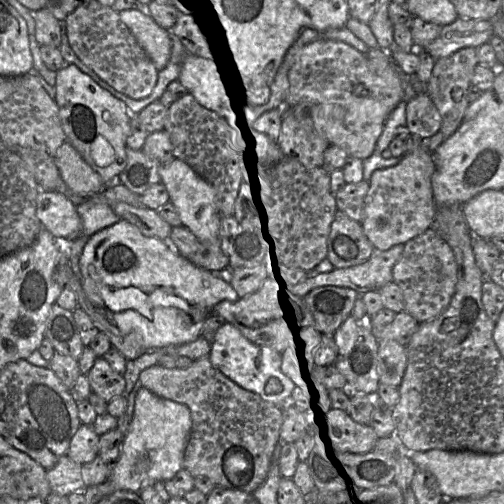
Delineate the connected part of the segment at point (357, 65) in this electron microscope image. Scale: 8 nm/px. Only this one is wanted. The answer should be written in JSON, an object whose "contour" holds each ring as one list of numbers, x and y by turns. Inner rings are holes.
{"contour":[[317,39,301,50,288,73,289,92,287,101,292,107,296,102,309,104,309,115,316,131,329,143,347,151,351,157,365,160,377,145,387,118,403,99,407,101,419,86,416,79,406,82,397,64,390,59,370,59,350,44,331,39]]}

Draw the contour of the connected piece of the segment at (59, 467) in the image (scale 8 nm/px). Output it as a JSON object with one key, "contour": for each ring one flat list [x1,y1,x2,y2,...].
{"contour":[[68,456,59,458,57,464,46,473,52,493,69,496,75,492,84,492,88,487,83,481,81,470,82,465]]}

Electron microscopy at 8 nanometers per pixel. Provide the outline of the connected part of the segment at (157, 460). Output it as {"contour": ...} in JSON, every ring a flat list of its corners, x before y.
{"contour":[[141,388,121,456,113,465,109,479,97,486,97,498,105,498,120,490,139,493,157,482,172,480,183,469,191,427,191,413,186,405,160,398,150,390]]}

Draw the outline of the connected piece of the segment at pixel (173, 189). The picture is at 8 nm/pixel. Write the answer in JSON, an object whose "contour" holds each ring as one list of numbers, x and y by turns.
{"contour":[[173,158,161,163,158,171,160,181,169,193,169,201,178,211,182,226,189,229,200,240,218,238,221,216,216,209,213,187,179,159]]}

